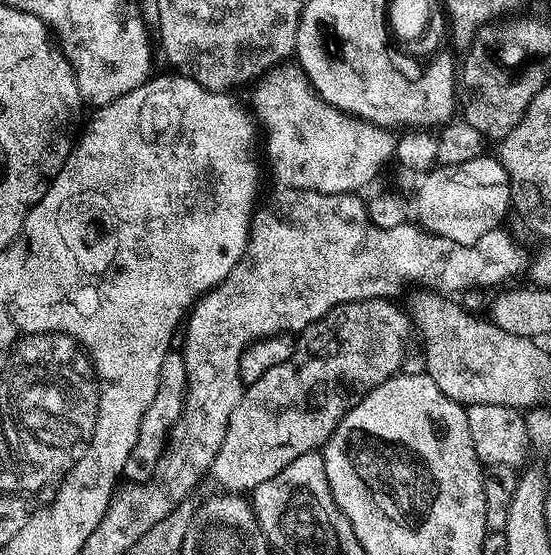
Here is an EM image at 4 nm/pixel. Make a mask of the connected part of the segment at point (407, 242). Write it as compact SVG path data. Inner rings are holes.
M287 187L277 188L277 193L269 199L268 202L261 204L259 208L253 212L252 223L250 226L250 232L248 235L248 246L244 249L244 255L241 257L240 262L234 267L234 271L230 271L230 275L226 275L226 279L221 285L216 285L211 291L204 294L195 305L192 306L190 312L186 317L186 324L182 329L182 337L184 333L184 350L182 350L182 356L184 358L184 367L186 369L186 379L188 380L188 387L184 391L184 410L180 414L179 419L176 421L176 426L172 428L172 434L174 435L174 443L184 443L186 449L184 451L178 451L174 455L174 463L172 467L166 471L166 477L178 477L180 473L180 481L178 485L182 487L168 487L168 485L174 485L170 481L166 481L164 485L164 491L154 499L154 517L162 515L174 499L178 499L182 493L187 493L184 489L188 483L193 483L192 477L194 477L194 469L201 469L202 472L207 474L211 470L212 464L215 461L214 451L219 451L222 447L224 436L226 435L226 427L228 426L228 420L230 419L230 411L234 411L234 407L238 407L240 402L240 395L242 392L242 382L240 380L240 360L242 355L246 351L248 345L252 345L254 342L259 341L261 337L275 337L278 333L287 333L289 335L299 335L306 327L310 327L318 319L322 319L327 315L334 307L339 305L345 305L351 301L369 301L375 297L387 297L389 299L395 298L395 293L400 292L404 285L408 285L413 281L413 286L423 287L425 290L434 293L443 293L445 295L457 295L463 289L472 289L475 285L496 285L495 287L503 286L511 277L516 277L526 265L526 257L524 259L524 253L516 246L516 241L508 233L503 233L503 228L497 227L491 229L486 235L482 235L482 239L476 245L463 245L462 243L454 243L454 239L446 239L445 237L439 237L433 233L427 233L425 230L416 223L401 223L398 227L390 227L389 229L383 229L378 227L368 218L368 207L365 198L356 193L314 193L312 191L306 191L305 189L289 189ZM258 273L284 273L284 293L282 293L282 303L270 303L270 291L258 291L258 289L250 289L250 287L256 287L256 279L260 279Z

